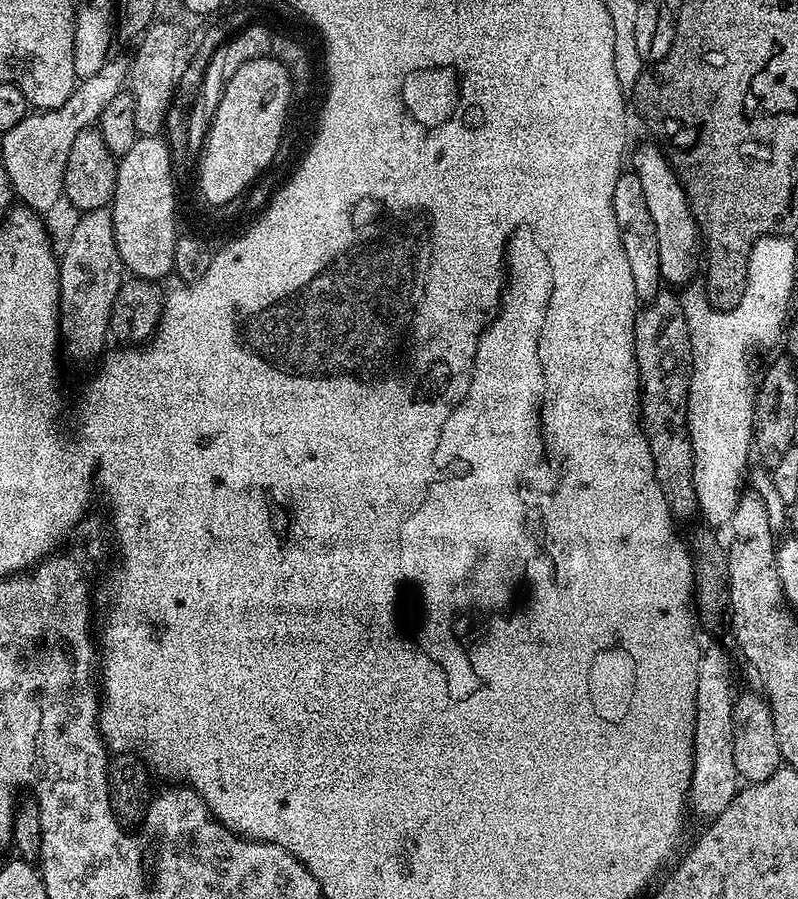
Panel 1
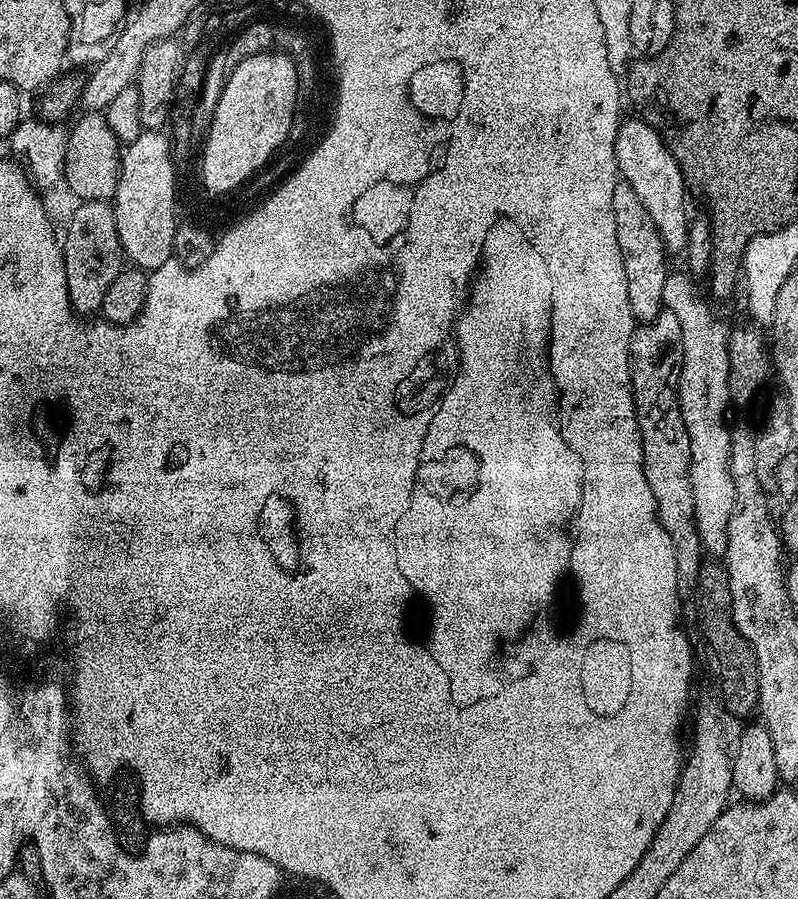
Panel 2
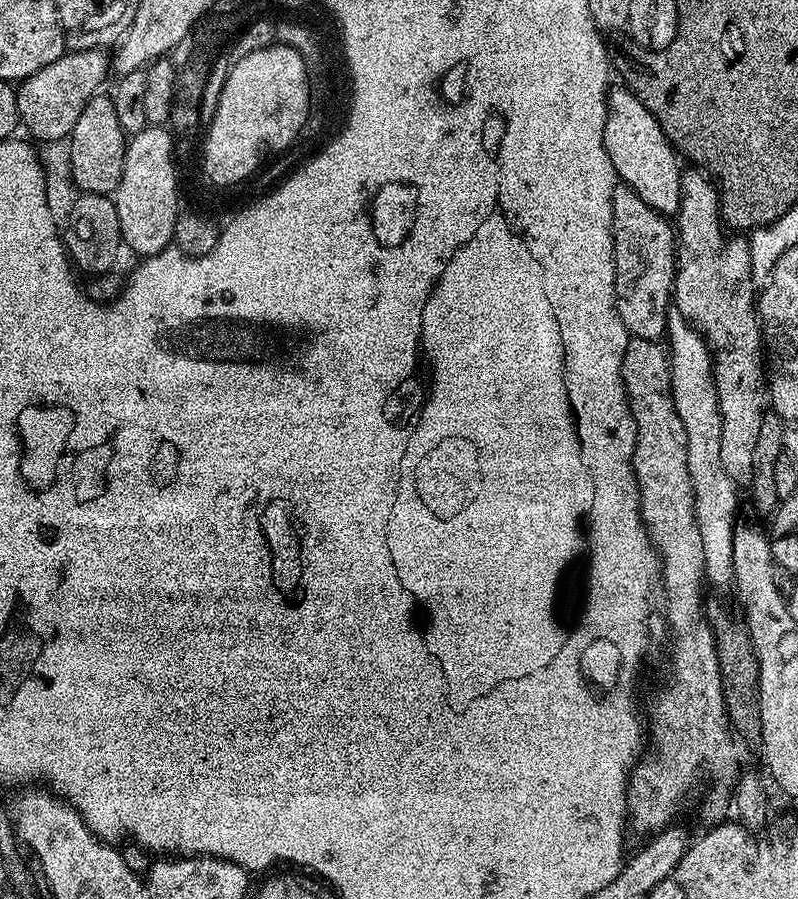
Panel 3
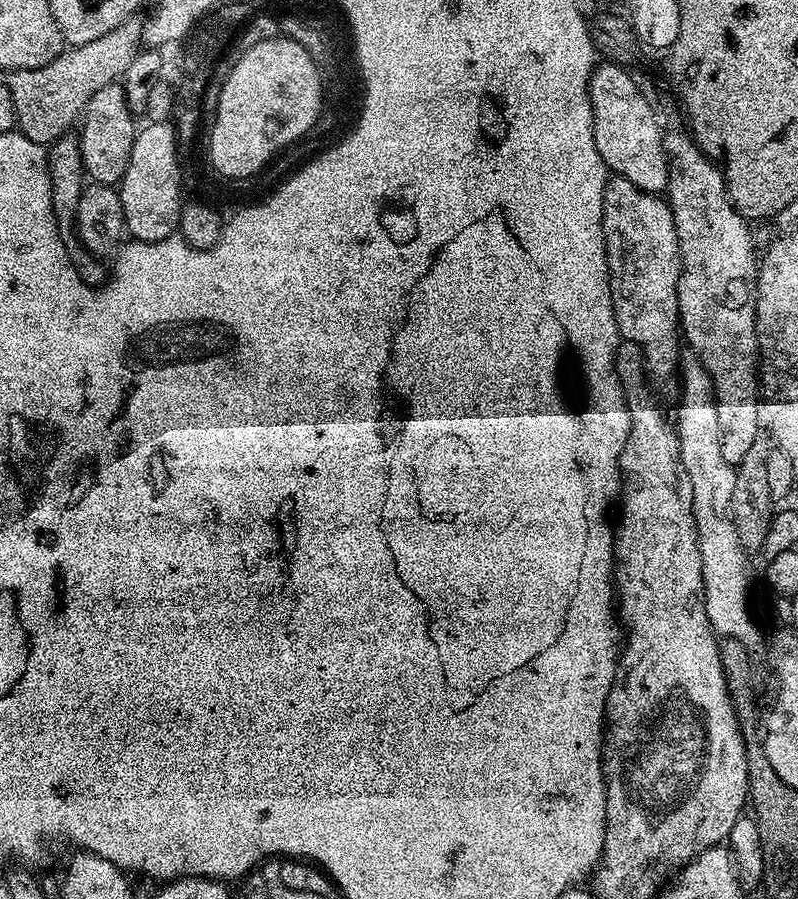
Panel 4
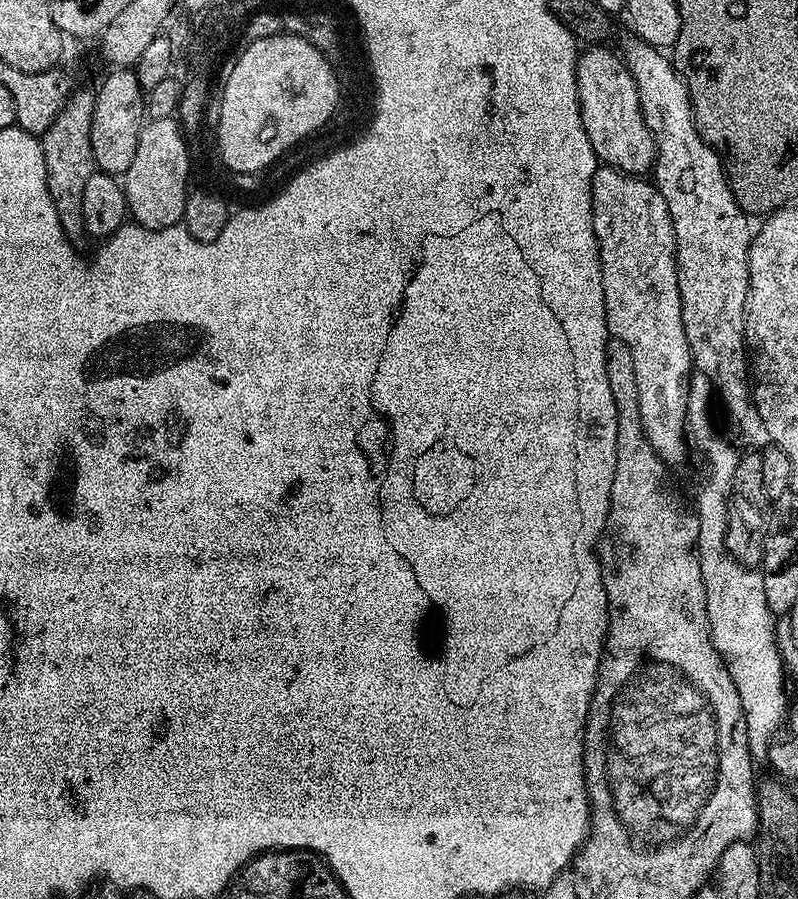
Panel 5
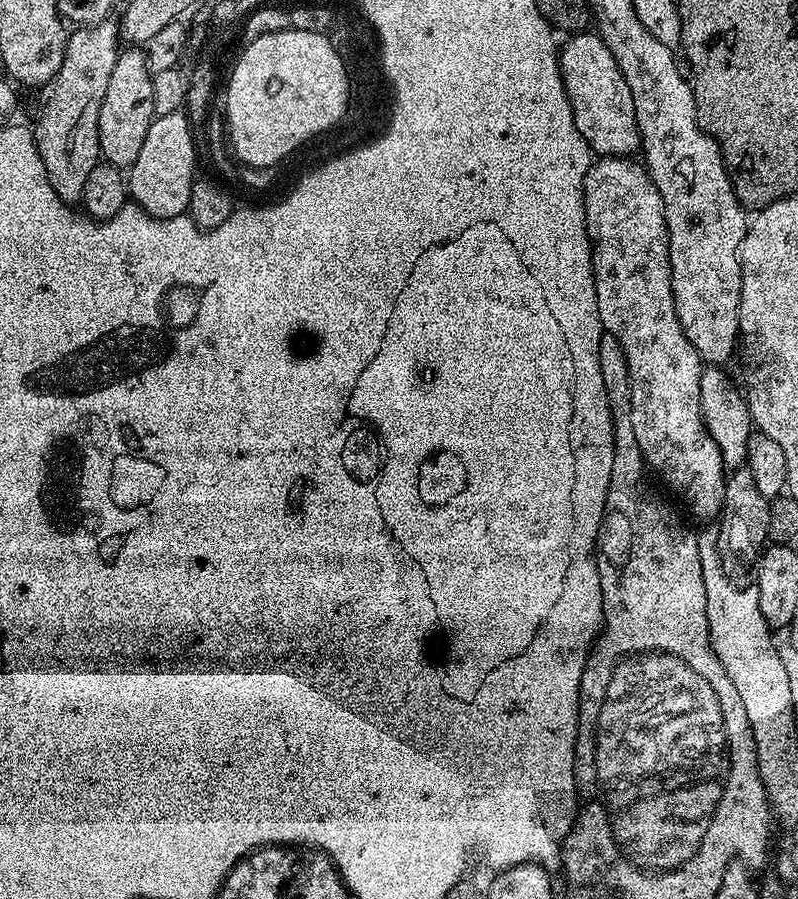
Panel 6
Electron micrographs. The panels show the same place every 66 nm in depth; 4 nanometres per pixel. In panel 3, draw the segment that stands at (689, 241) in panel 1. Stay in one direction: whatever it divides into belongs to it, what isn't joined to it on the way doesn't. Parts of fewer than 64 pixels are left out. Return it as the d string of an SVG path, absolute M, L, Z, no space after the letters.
M613 87L608 93L608 113L604 127L606 154L610 154L610 162L617 177L627 187L633 188L638 198L646 202L646 206L650 206L662 216L675 217L680 210L682 175L678 153L664 137L662 126L654 118L654 114L650 114L650 110L642 106L639 98L632 93L631 87L619 87Z

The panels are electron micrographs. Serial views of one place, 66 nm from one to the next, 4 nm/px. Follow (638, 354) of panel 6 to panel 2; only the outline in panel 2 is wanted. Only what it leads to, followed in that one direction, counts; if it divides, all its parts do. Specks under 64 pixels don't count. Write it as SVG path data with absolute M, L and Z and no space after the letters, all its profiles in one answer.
M617 182L614 186L614 226L618 230L618 250L622 250L622 262L626 266L626 290L630 294L630 310L637 321L652 320L664 308L662 286L670 271L669 253L664 251L664 243L654 226L654 218L646 214L646 206L638 199L638 194L630 185Z

